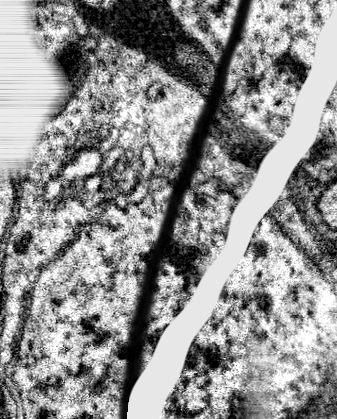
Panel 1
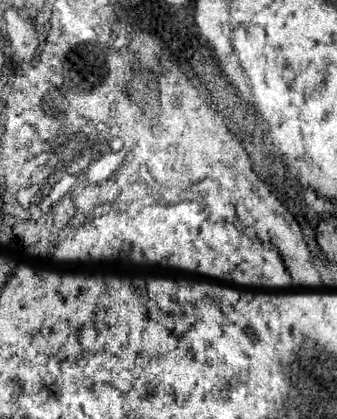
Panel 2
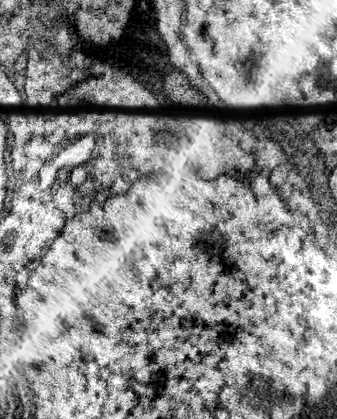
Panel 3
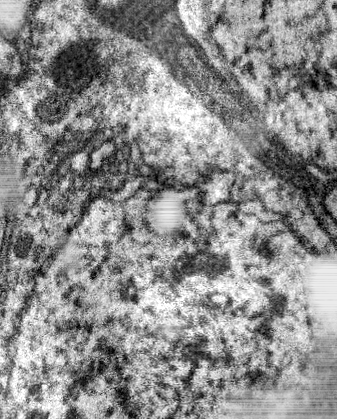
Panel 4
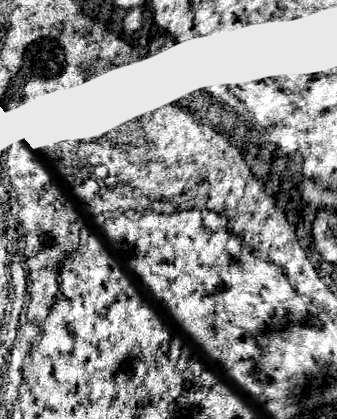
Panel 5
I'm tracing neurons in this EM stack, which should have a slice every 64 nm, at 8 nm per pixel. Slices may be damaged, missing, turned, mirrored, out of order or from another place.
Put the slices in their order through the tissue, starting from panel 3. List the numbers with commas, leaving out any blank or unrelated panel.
3, 1, 4, 2, 5

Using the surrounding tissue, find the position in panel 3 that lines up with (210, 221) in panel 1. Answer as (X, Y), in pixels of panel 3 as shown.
(244, 211)

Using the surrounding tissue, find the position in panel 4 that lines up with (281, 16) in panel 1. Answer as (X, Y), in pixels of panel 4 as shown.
(306, 26)

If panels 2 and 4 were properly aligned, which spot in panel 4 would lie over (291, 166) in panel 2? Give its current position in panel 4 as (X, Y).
(288, 142)

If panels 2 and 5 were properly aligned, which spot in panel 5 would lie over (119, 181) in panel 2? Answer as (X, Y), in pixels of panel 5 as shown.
(109, 198)

